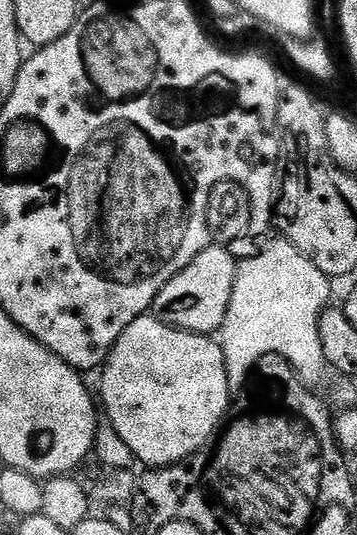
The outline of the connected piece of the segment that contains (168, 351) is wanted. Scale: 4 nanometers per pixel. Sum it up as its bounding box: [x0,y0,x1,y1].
[101,313,233,469]

